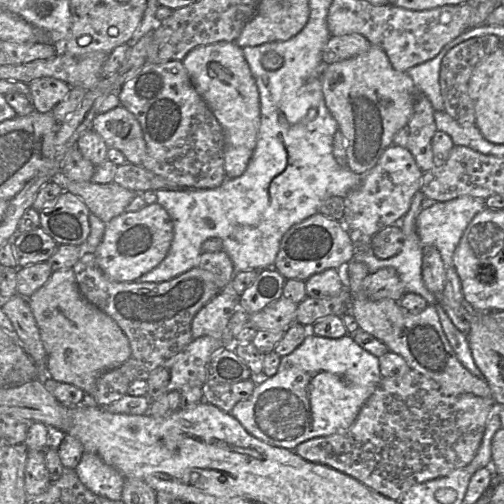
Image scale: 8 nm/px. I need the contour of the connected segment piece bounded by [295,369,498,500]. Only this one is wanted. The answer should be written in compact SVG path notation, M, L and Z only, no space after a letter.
M410 369L401 376L382 377L347 430L307 440L295 452L398 500L413 485L468 465L480 447L488 417L497 408L492 397L446 394L434 380Z

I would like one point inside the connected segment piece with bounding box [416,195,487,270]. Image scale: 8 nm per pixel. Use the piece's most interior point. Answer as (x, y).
(442, 225)

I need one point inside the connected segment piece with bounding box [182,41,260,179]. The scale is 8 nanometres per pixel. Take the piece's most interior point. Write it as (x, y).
(219, 72)

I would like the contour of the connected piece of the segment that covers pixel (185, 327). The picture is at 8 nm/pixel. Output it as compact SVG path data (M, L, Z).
M84 250L73 267L76 282L81 294L93 305L110 316L124 331L129 339L131 355L128 360L113 370L103 373L97 380L91 396L100 407L107 407L127 394L130 384L135 380L147 380L150 374L171 357L181 352L193 340L192 321L195 315L221 289L215 283L213 275L199 267L164 282L117 282L108 278L98 265L94 251Z

